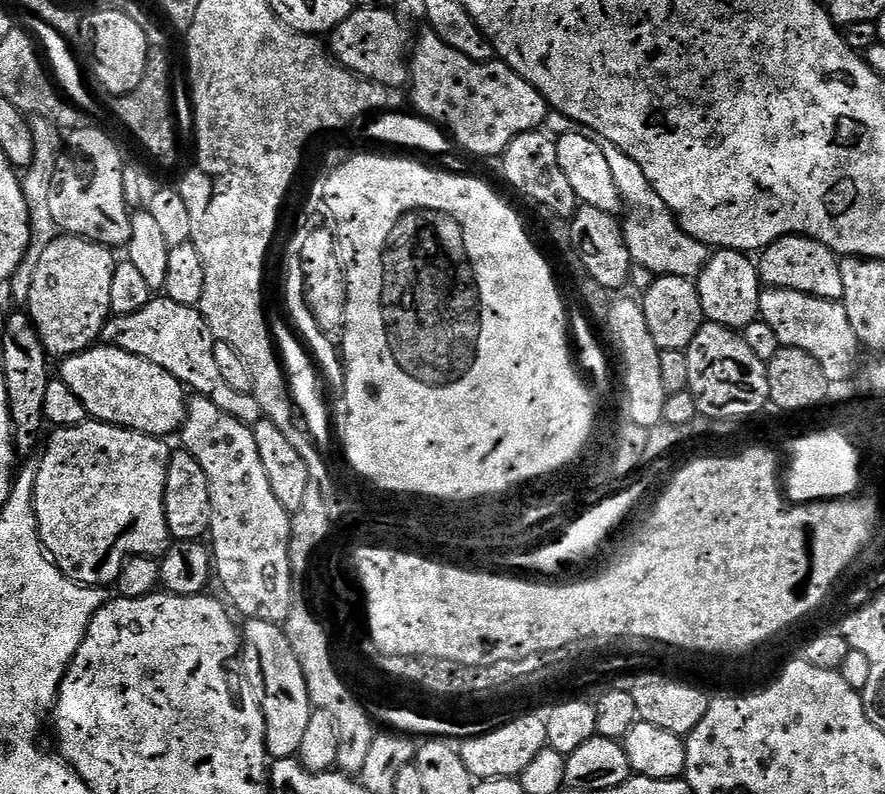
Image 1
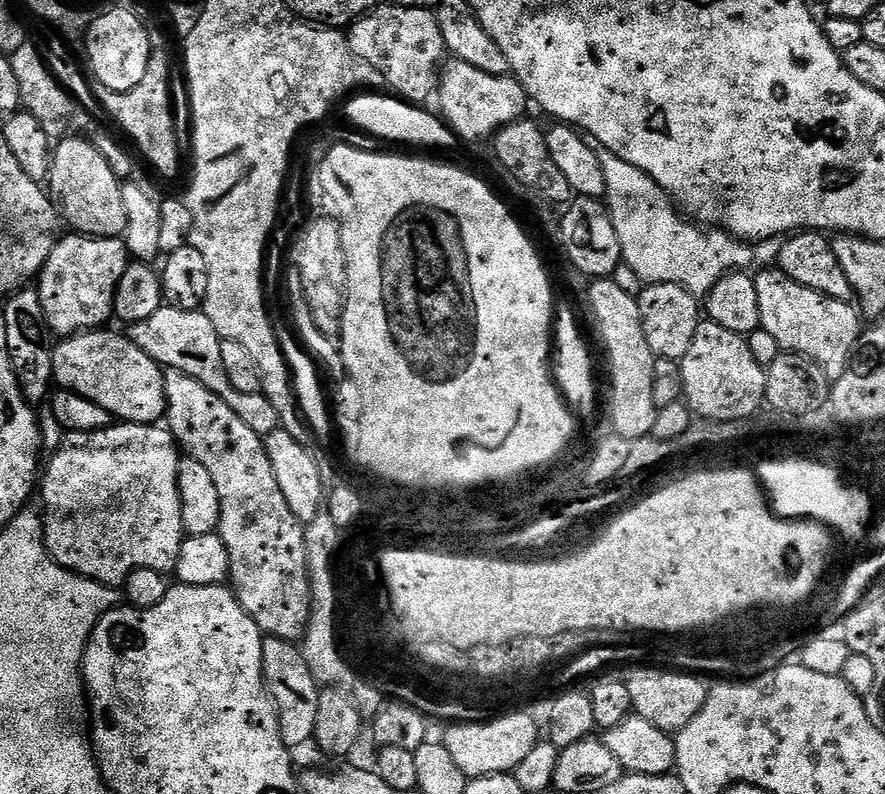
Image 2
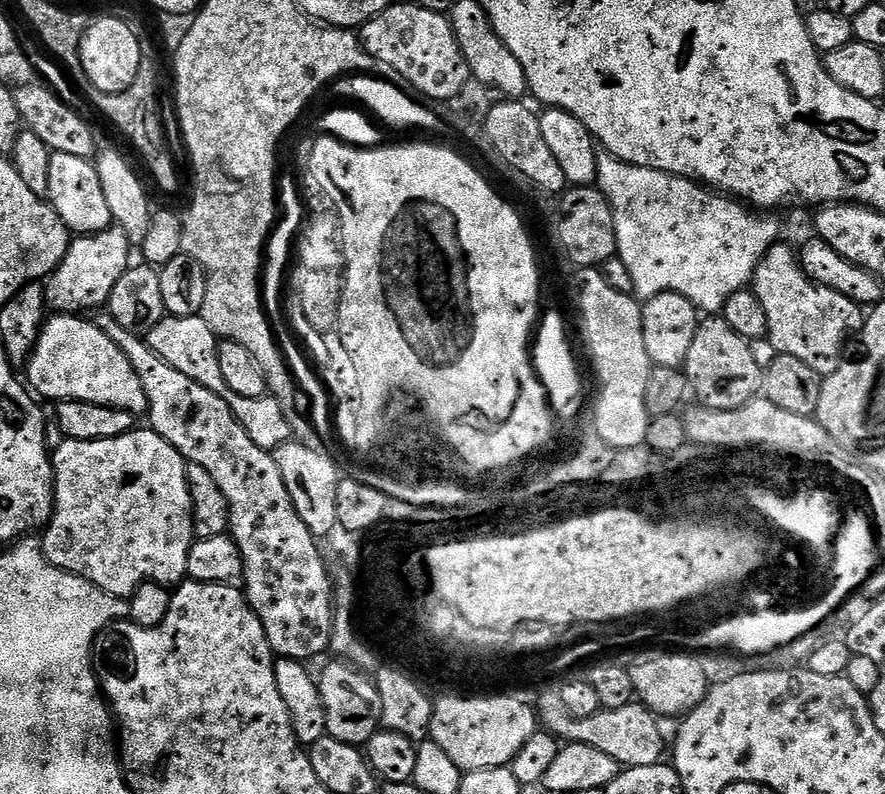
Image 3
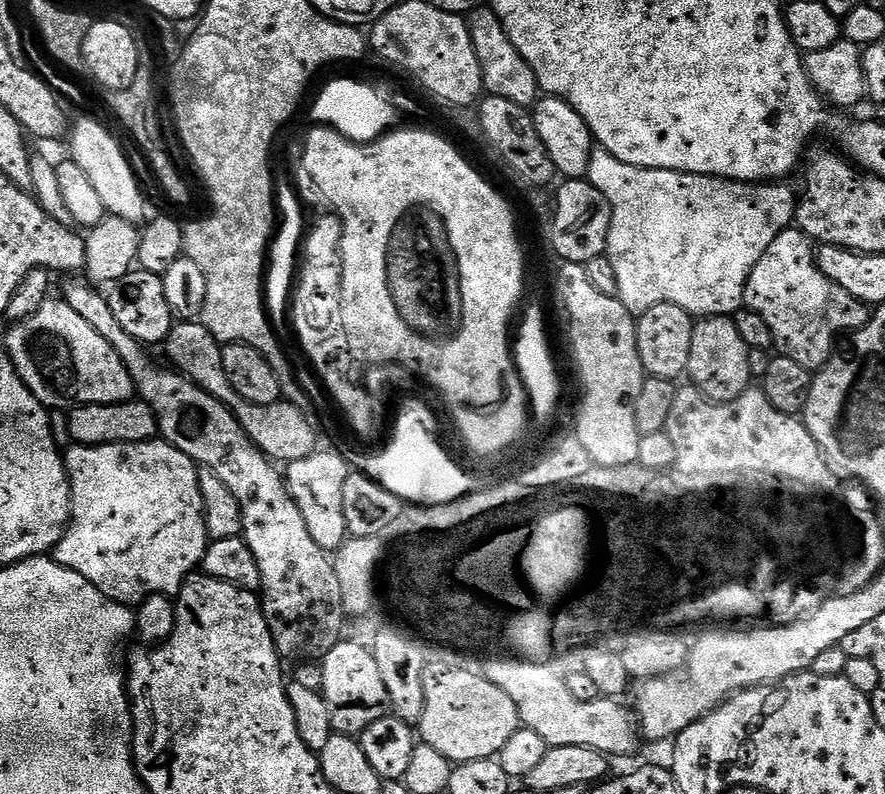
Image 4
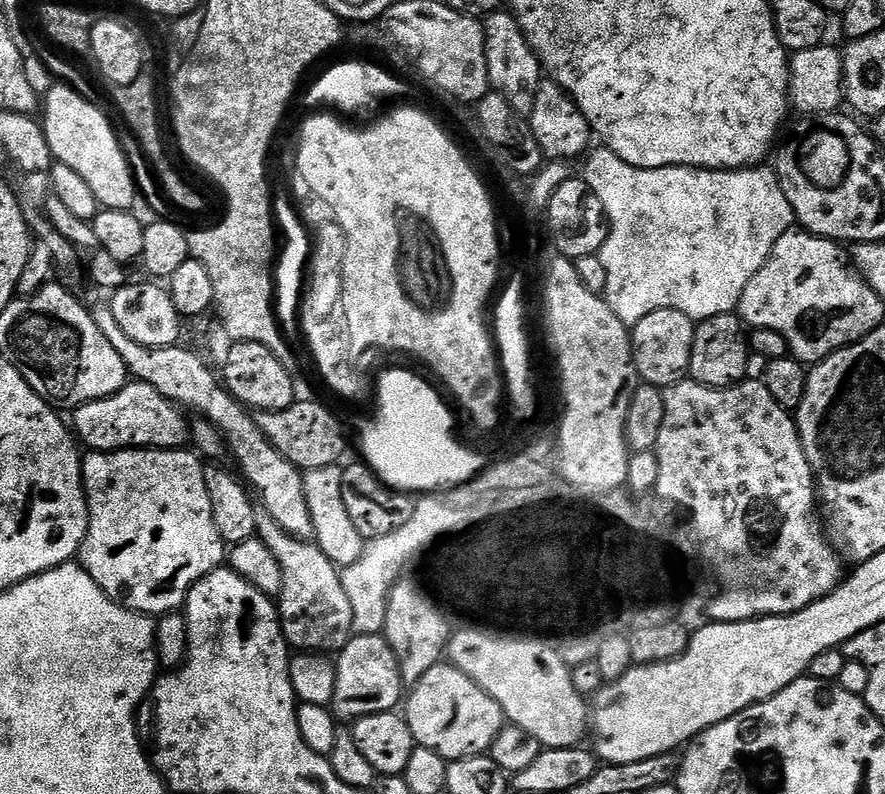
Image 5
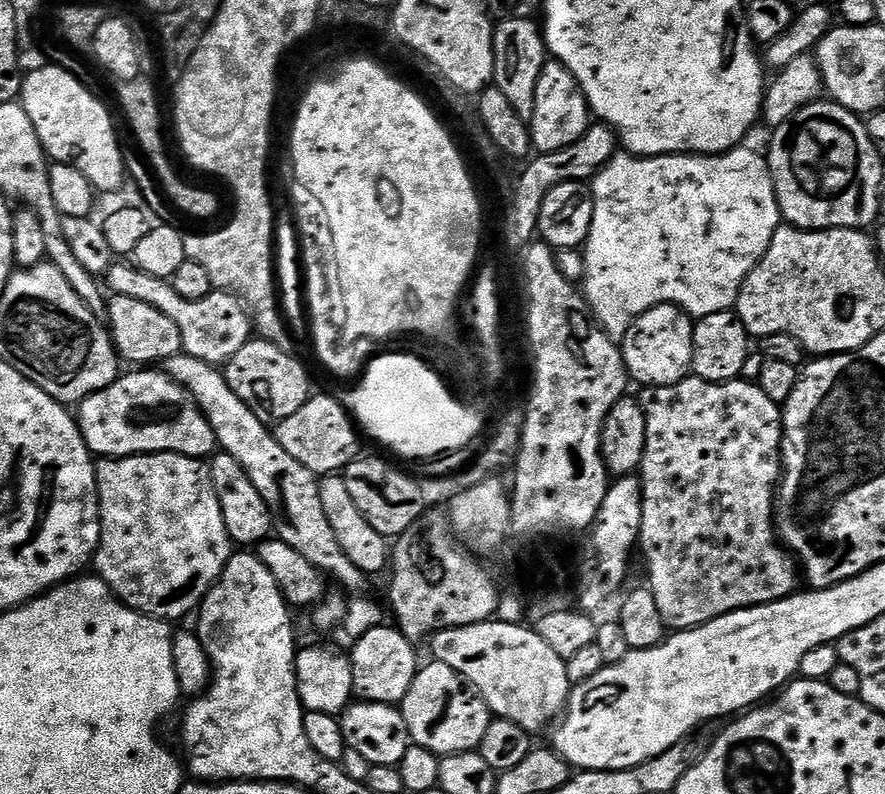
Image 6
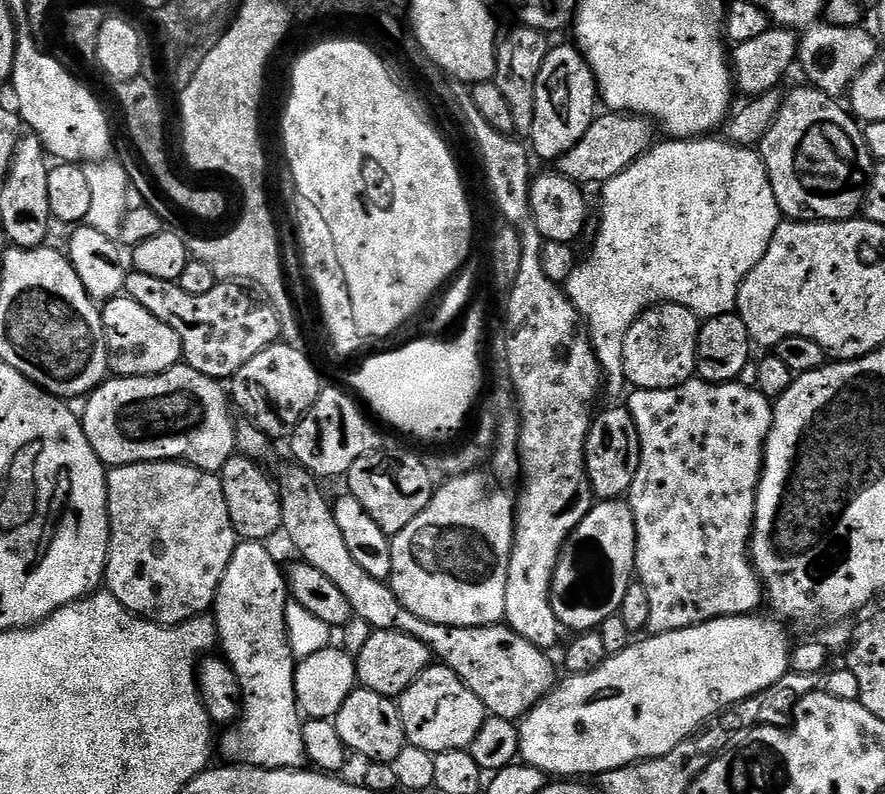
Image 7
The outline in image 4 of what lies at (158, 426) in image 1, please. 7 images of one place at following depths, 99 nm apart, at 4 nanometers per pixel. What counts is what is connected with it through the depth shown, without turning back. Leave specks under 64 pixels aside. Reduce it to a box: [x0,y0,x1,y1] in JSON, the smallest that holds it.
[2,298,134,410]

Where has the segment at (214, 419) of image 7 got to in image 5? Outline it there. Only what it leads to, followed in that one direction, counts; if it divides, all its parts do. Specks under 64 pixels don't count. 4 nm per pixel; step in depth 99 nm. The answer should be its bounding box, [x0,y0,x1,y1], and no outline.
[74,382,190,452]

